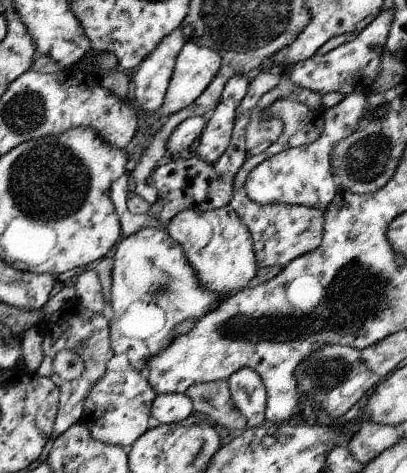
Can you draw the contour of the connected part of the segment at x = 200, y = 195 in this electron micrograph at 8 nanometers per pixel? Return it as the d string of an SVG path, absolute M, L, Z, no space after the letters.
M264 70L256 78L250 79L246 95L240 101L236 110L235 129L231 137L231 143L228 144L227 151L220 156L218 161L210 163L195 155L189 159L176 158L165 165L158 165L152 171L151 181L156 186L158 198L163 202L163 209L160 213L155 215L131 214L127 207L128 174L124 174L122 177L118 177L116 181L113 181L112 185L110 185L110 200L112 200L112 204L116 209L116 214L120 217L122 234L127 238L147 227L166 229L167 223L176 214L184 210L209 212L210 210L228 206L233 196L235 177L248 157L245 133L247 132L249 117L251 117L250 113L253 113L253 109L258 105L260 97L264 93L268 93L270 89L278 87L278 83L280 83L280 76L275 70Z

